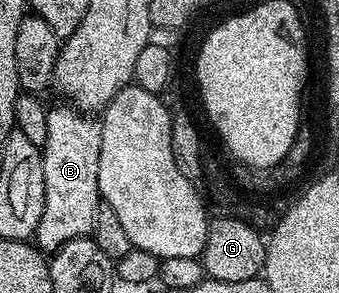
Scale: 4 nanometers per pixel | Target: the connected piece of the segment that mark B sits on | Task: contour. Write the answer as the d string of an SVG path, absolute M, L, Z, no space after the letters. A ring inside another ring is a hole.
M65 106L66 108L50 107L47 111L47 138L41 148L42 164L43 164L43 190L46 198L43 199L42 217L39 219L38 228L35 233L36 247L44 250L46 253L52 254L57 249L63 247L67 242L71 242L80 236L89 236L93 230L93 223L95 222L95 214L97 207L102 204L101 191L99 190L99 150L101 149L101 126L100 123L92 115L86 114L72 106Z

